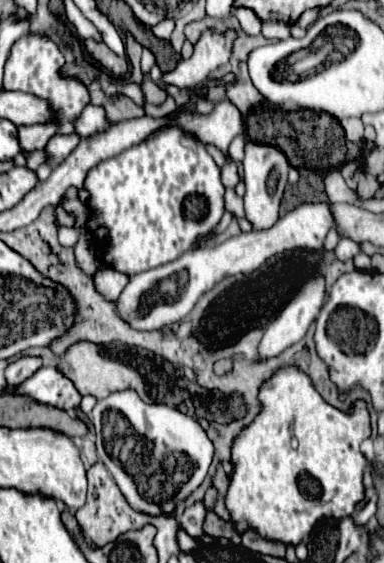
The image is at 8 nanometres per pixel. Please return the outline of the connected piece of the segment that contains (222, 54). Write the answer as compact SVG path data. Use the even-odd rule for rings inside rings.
M207 29L195 43L195 51L189 59L183 59L177 63L177 67L169 73L163 73L159 81L155 81L163 91L169 85L175 85L177 89L191 89L197 87L199 83L207 81L209 73L215 71L217 67L225 65L231 59L233 53L233 43L237 39L237 31L227 29L227 31L213 31Z

